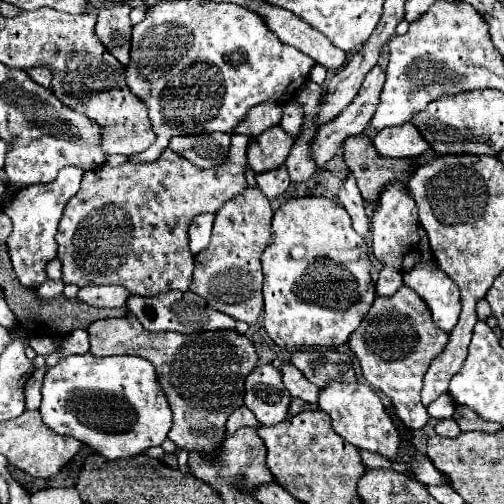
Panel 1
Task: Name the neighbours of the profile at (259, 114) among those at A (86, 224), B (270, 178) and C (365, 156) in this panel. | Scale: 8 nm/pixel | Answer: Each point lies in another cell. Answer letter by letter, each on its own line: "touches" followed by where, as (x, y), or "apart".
A: touches (241, 133)
B: apart
C: apart

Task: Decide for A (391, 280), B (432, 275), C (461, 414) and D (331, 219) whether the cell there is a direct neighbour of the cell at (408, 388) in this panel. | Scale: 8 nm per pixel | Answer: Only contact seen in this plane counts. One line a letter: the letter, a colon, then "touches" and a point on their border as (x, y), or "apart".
A: touches (390, 295)
B: touches (427, 307)
C: apart
D: touches (360, 321)

